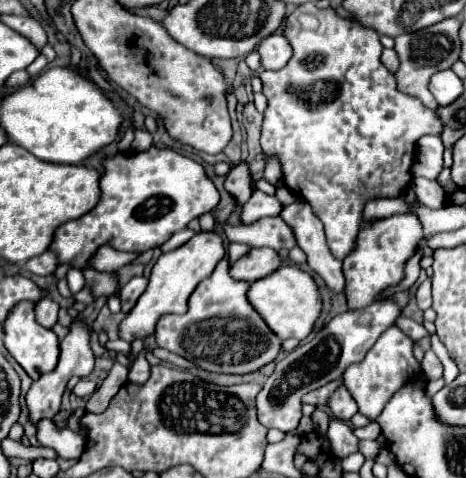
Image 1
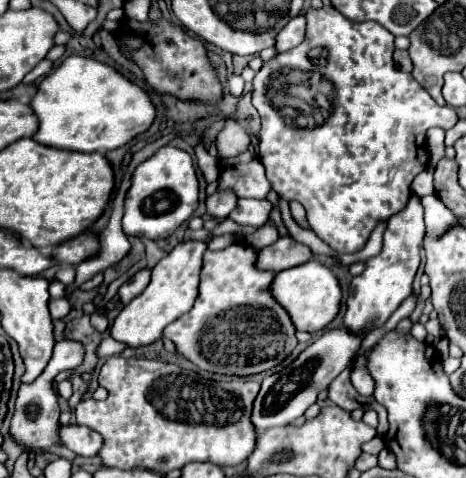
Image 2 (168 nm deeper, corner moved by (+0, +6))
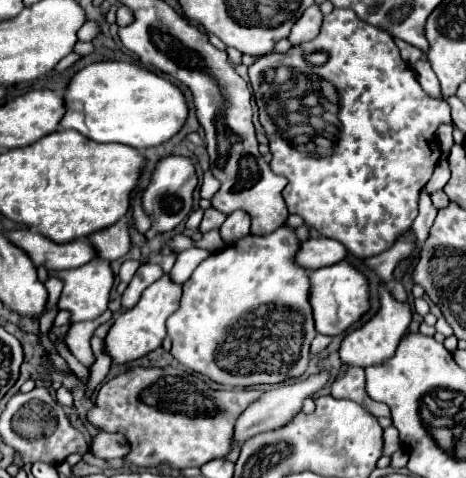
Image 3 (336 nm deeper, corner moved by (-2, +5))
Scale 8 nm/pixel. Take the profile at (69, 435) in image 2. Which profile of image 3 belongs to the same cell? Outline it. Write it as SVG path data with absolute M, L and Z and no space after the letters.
M98 432L92 438L90 444L90 452L92 454L104 454L104 456L96 456L96 458L122 458L126 454L128 446L126 446L126 438L122 438L122 434L108 434L108 432Z

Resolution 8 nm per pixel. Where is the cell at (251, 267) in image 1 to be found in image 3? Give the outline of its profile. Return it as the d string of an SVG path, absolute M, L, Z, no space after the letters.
M320 238L320 240L300 242L294 262L298 266L314 270L314 268L336 264L336 262L344 260L346 256L348 256L348 250L342 244L338 244L336 240L330 240L330 238Z

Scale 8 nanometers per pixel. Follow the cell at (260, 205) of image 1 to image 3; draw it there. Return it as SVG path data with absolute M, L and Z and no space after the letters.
M236 210L226 218L226 222L220 228L220 234L226 244L234 244L240 238L244 238L248 230L250 230L250 214L244 210Z

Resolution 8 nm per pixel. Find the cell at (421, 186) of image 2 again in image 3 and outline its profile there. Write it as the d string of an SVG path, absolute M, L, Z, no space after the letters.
M442 158L438 164L436 164L436 170L432 174L432 178L428 180L428 184L424 186L424 190L428 194L436 192L436 190L442 190L442 186L446 186L446 182L450 180L450 168L448 168L448 162Z

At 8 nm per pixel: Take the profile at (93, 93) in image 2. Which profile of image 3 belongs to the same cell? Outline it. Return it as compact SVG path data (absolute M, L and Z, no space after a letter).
M130 62L88 64L86 68L82 68L80 72L76 72L72 76L66 90L62 92L62 100L64 100L64 108L66 108L66 112L60 120L62 130L76 130L94 142L118 142L118 144L132 146L136 150L156 146L156 144L162 144L168 138L172 138L184 126L184 120L188 114L184 94L178 86L170 84L166 78L156 76L154 72L140 68L136 64L130 64Z

